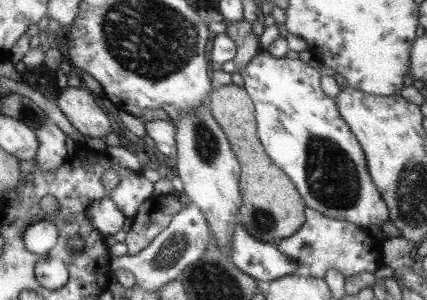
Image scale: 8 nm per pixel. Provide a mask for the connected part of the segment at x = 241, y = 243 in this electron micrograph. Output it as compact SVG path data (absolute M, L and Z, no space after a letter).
M241 223L236 225L231 244L229 258L258 283L267 284L284 275L305 273L298 262L280 252L276 243L262 242L248 233Z

